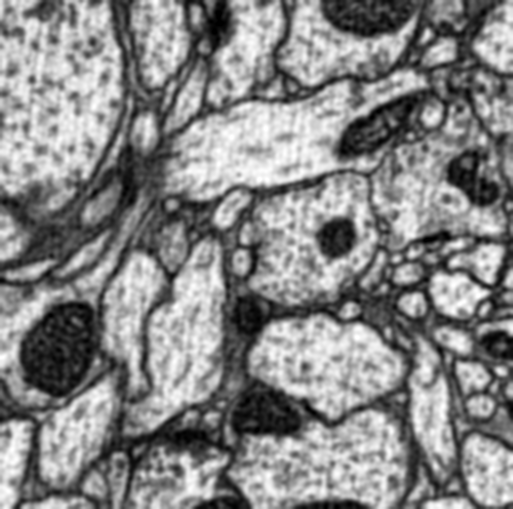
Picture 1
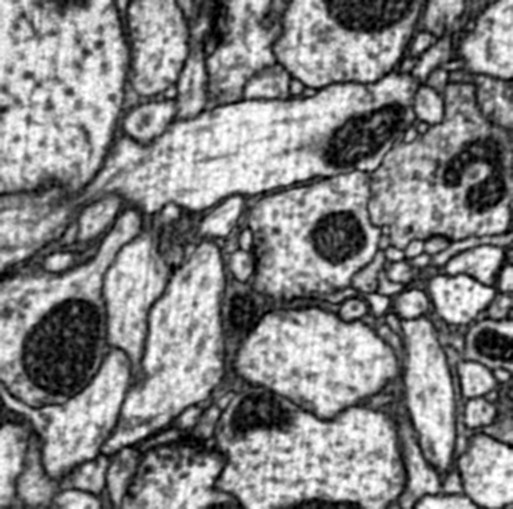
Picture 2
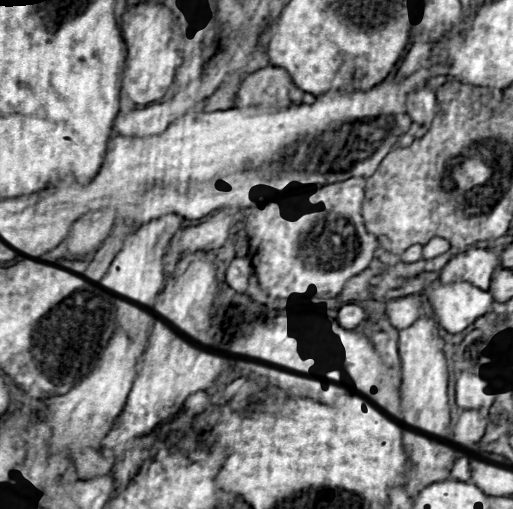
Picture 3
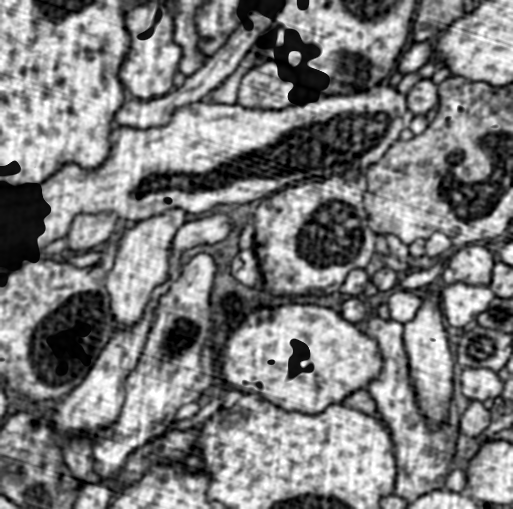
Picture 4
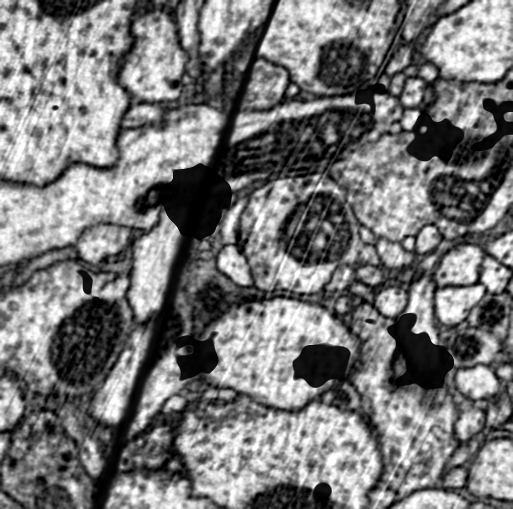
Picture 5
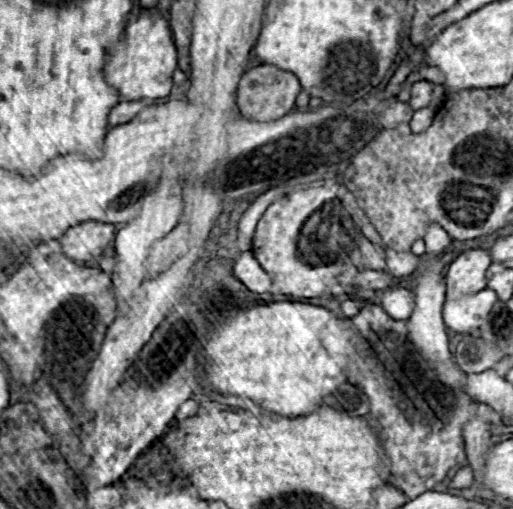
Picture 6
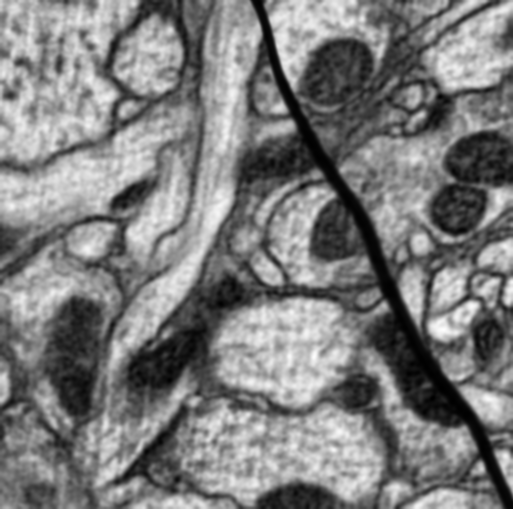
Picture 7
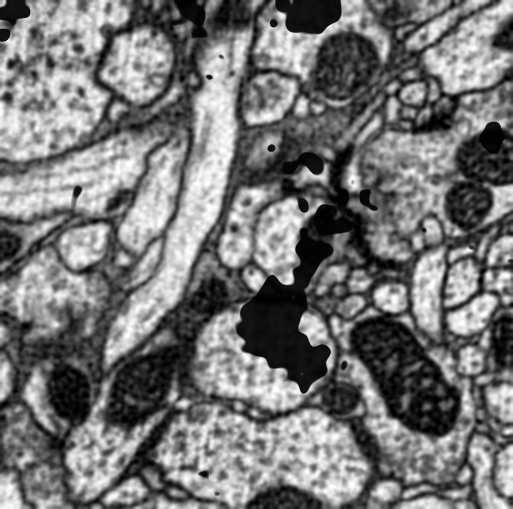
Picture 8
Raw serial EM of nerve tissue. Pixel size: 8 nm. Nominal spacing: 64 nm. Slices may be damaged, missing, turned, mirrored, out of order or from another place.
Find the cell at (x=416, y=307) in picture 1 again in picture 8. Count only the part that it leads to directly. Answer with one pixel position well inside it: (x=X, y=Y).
(x=392, y=297)

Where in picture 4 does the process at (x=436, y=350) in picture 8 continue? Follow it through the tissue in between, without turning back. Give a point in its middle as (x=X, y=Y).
(x=423, y=456)

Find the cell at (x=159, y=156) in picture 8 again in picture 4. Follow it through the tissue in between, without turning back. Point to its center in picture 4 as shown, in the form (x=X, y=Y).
(x=143, y=262)

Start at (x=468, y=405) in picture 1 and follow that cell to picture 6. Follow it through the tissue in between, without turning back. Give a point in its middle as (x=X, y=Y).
(x=477, y=432)

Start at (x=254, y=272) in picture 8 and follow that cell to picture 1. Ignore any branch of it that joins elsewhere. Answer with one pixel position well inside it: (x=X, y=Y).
(x=242, y=260)

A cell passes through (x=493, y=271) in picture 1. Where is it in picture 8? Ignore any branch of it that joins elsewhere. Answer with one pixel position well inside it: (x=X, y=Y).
(x=463, y=282)

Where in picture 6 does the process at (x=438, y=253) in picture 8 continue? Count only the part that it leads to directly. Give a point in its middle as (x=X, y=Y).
(x=427, y=329)

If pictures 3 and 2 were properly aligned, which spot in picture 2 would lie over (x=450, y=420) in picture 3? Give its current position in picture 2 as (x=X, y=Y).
(x=456, y=409)

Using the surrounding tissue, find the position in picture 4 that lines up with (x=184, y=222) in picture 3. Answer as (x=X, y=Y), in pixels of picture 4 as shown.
(x=187, y=216)

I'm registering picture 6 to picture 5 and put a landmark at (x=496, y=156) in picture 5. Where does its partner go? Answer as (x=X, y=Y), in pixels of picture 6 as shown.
(x=503, y=159)

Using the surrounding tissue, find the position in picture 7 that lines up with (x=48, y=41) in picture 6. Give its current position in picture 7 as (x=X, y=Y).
(x=56, y=37)

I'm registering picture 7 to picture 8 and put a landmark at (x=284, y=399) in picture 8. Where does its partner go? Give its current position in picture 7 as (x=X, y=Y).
(x=295, y=393)

